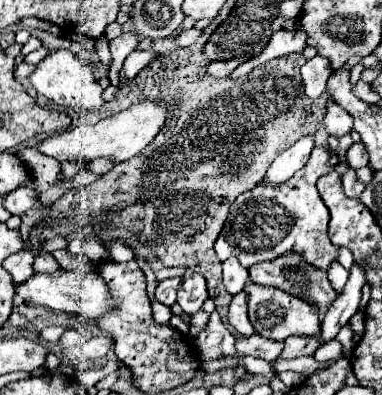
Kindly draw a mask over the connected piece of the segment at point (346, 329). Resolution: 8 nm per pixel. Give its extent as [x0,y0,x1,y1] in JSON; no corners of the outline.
[337,324,353,354]

